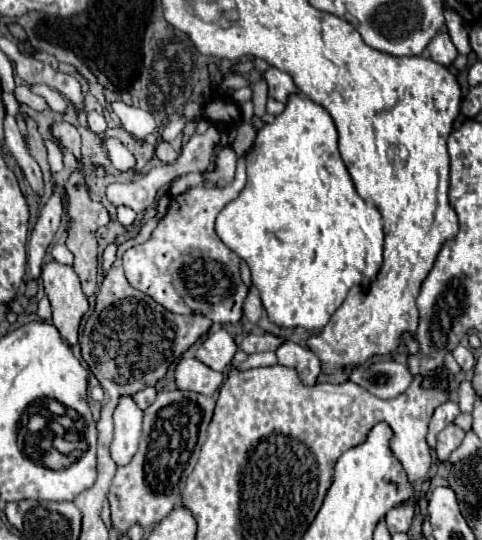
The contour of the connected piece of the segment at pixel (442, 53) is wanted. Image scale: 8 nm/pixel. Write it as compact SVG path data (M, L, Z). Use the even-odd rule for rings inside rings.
M439 33L439 35L429 43L427 51L429 51L429 57L431 57L435 63L443 65L443 67L449 67L449 65L455 61L455 57L457 57L457 49L455 49L455 45L451 43L451 39L449 39L447 33Z

